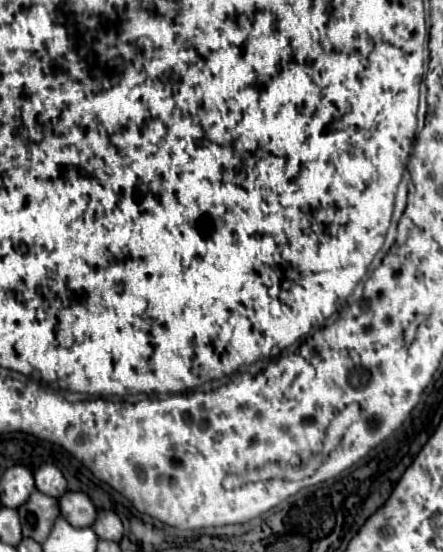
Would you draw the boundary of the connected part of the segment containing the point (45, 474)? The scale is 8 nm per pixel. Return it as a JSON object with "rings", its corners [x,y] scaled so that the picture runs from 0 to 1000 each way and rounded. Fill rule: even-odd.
{"rings":[[[95,842],[77,853],[77,868],[81,886],[113,900],[140,900],[149,893],[149,868],[126,842]]]}

